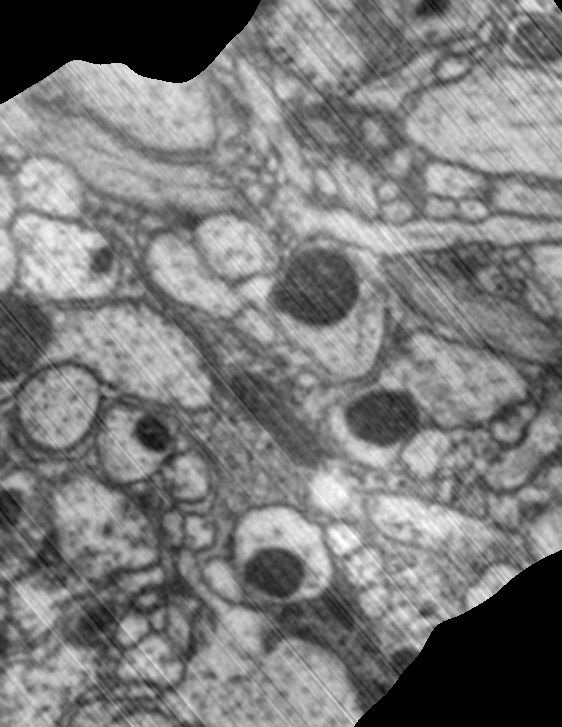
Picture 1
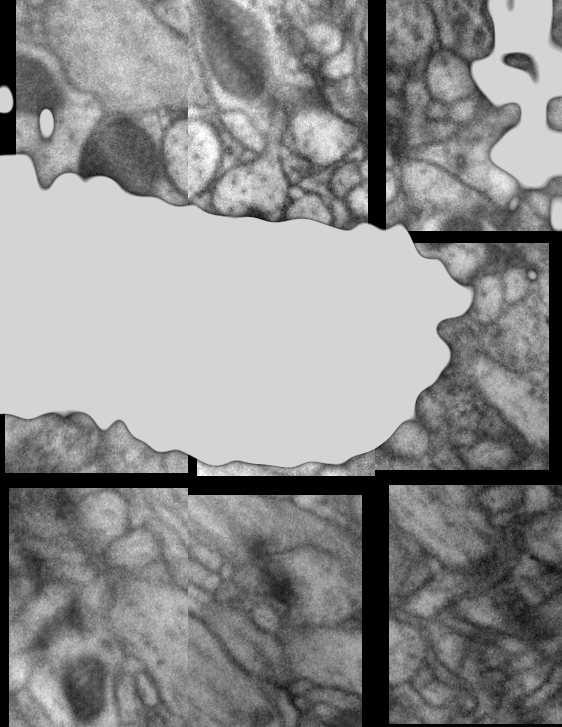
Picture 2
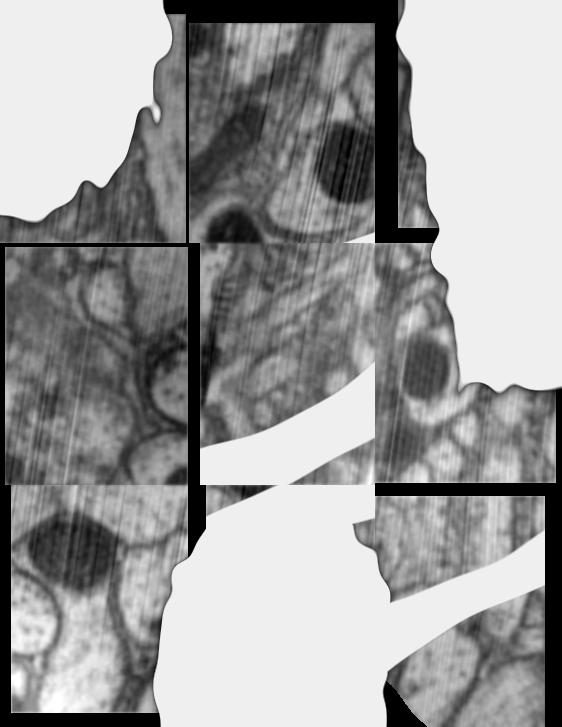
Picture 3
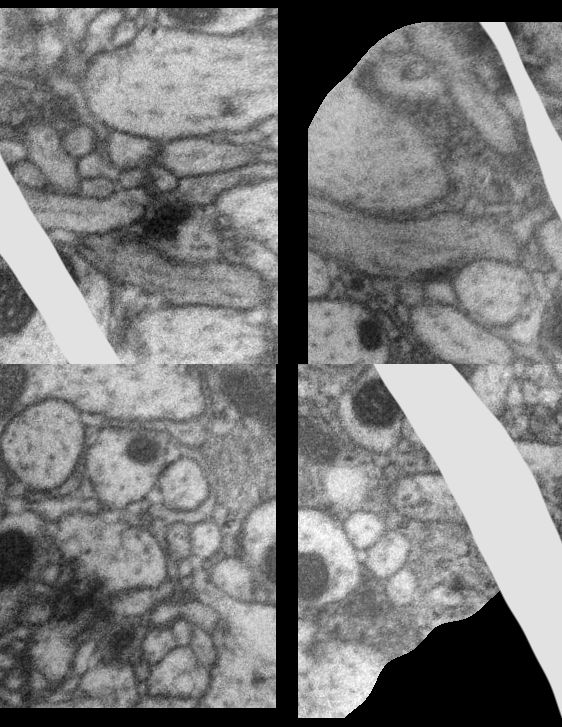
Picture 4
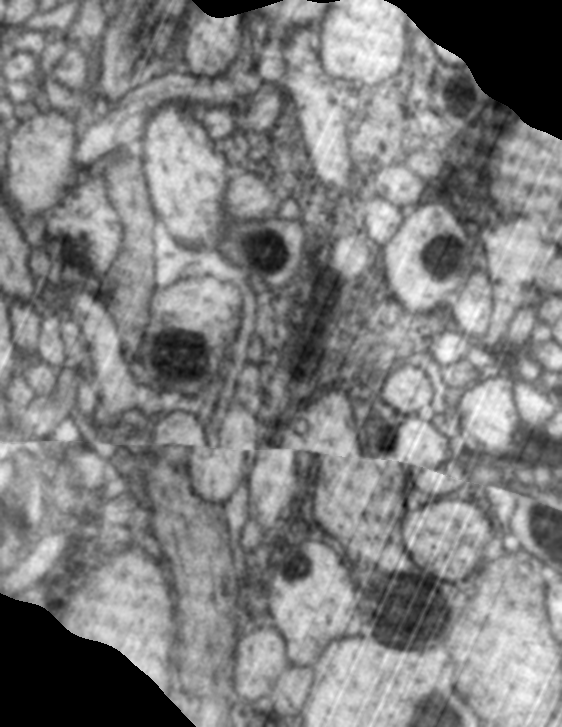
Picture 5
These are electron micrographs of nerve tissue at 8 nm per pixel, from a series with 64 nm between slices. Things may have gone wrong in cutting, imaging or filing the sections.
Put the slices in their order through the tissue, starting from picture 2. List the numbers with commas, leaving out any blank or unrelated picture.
2, 5, 4, 1, 3

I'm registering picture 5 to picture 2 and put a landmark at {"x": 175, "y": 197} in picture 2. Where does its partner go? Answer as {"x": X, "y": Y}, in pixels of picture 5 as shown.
{"x": 398, "y": 544}

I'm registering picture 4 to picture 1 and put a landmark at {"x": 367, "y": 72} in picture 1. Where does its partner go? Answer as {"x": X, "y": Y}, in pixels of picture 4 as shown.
{"x": 52, "y": 52}

